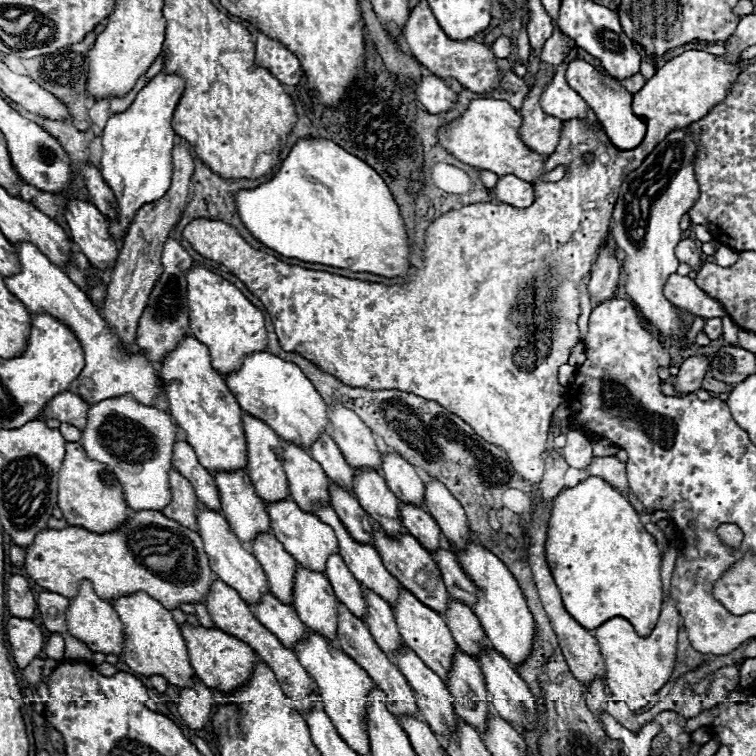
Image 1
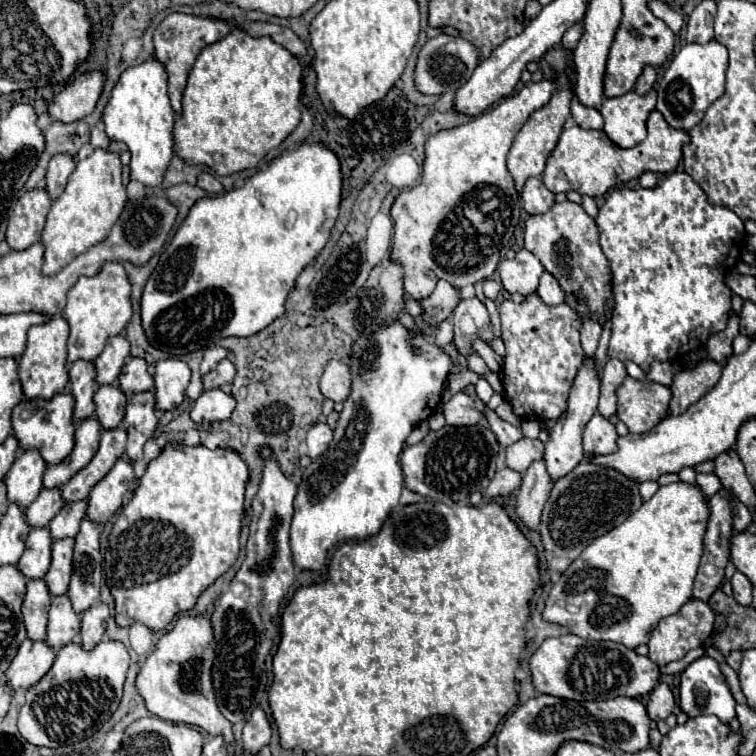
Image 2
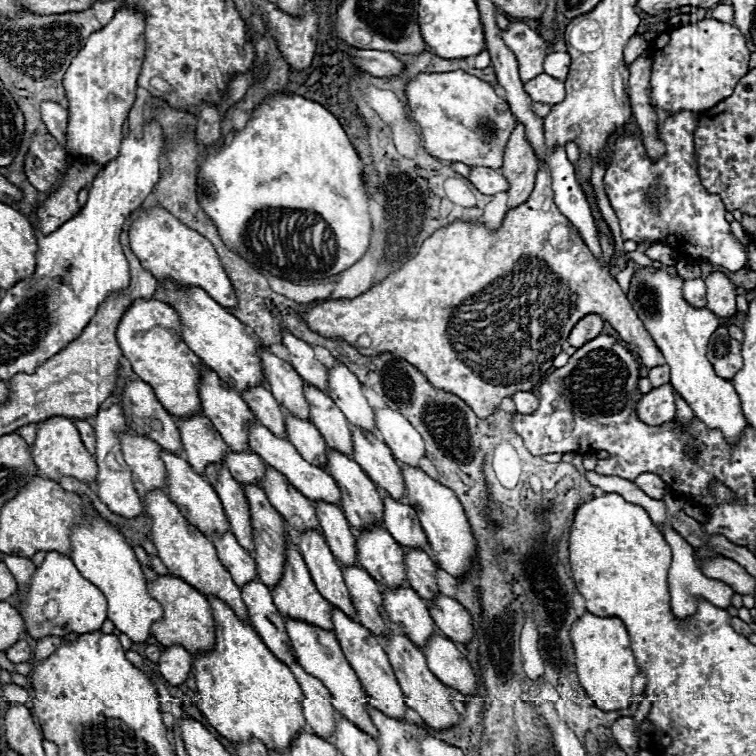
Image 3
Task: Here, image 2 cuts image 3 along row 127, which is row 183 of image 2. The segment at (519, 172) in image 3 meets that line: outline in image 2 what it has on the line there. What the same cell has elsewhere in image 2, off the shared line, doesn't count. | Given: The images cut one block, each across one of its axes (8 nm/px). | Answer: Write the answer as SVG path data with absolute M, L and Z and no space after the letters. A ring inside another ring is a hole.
M554 46L546 52L546 62L550 64L550 68L554 70L554 82L558 86L558 90L554 90L550 102L546 106L542 106L540 110L536 110L528 122L522 126L520 134L516 136L512 148L510 148L510 154L508 154L508 170L510 174L514 176L514 182L516 182L516 190L522 190L524 182L530 178L530 176L540 176L544 172L544 166L546 166L546 158L548 154L554 150L556 142L558 142L558 136L560 132L564 130L564 124L566 120L570 118L570 102L572 102L572 84L568 80L568 74L566 70L568 68L574 68L574 52L572 50L566 50L564 46Z

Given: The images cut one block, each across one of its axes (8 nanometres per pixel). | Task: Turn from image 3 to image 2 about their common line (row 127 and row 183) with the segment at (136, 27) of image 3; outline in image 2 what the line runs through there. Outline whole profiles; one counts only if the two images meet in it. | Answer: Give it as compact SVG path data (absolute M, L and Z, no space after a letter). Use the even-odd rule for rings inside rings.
M96 148L84 162L76 164L66 190L58 200L52 202L52 208L46 218L46 226L42 230L42 242L46 246L44 252L44 274L52 276L60 272L68 262L72 262L78 254L86 252L90 246L102 242L118 216L126 206L126 188L122 184L122 162L118 152Z

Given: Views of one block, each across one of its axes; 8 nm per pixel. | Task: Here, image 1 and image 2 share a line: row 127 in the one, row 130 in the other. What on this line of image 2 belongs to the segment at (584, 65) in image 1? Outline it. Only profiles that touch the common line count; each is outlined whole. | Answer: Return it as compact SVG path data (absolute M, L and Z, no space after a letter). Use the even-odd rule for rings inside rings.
M634 90L624 96L618 96L618 98L606 98L600 106L606 136L620 148L636 146L638 142L642 142L646 138L646 118L654 110L654 106L656 106L656 92L654 90L652 90L652 94L646 94L644 98L640 98Z

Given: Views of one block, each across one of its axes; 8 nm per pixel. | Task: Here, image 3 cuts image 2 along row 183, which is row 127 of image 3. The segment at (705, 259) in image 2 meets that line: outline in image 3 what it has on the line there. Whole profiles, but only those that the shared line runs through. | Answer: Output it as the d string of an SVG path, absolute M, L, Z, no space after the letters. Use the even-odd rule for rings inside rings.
M676 112L664 120L658 132L666 144L666 154L658 162L652 162L646 156L640 134L618 136L610 164L606 168L604 190L608 194L610 206L618 216L624 240L642 242L646 238L652 242L662 242L684 258L706 258L716 266L736 272L746 266L746 252L742 244L738 244L730 234L730 224L724 220L726 208L720 196L708 194L696 172L694 130L698 116L698 112ZM656 184L666 188L666 196L658 208L646 202L646 192Z

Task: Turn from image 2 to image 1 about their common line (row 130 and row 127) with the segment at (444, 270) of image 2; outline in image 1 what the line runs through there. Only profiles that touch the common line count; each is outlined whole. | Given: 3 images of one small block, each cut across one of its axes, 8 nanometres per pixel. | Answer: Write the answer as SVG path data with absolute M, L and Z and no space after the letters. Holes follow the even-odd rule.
M474 98L462 116L438 128L436 138L444 150L448 150L454 158L458 158L464 164L470 164L480 170L490 170L498 176L514 174L526 182L534 182L540 178L546 158L530 152L524 146L524 142L518 136L520 124L522 116L506 100Z

